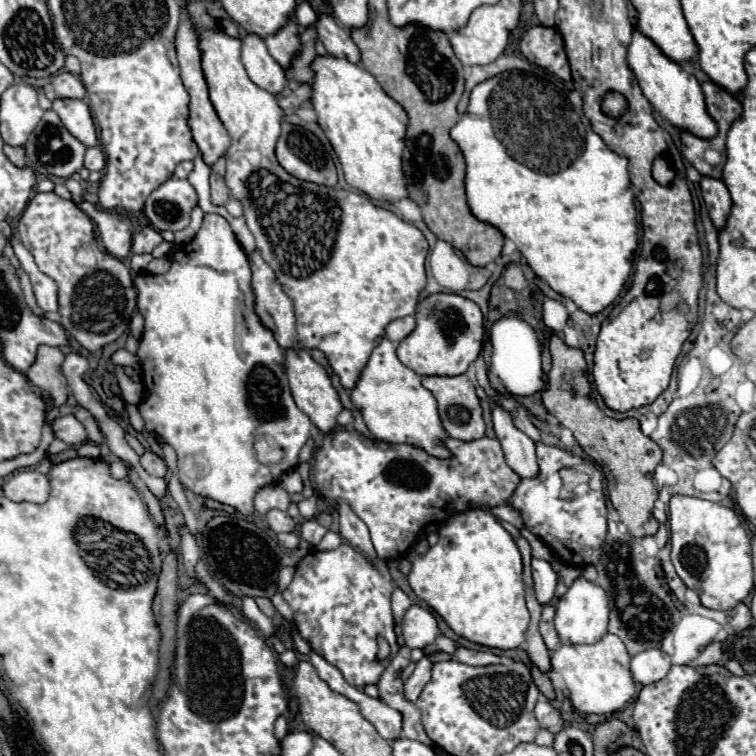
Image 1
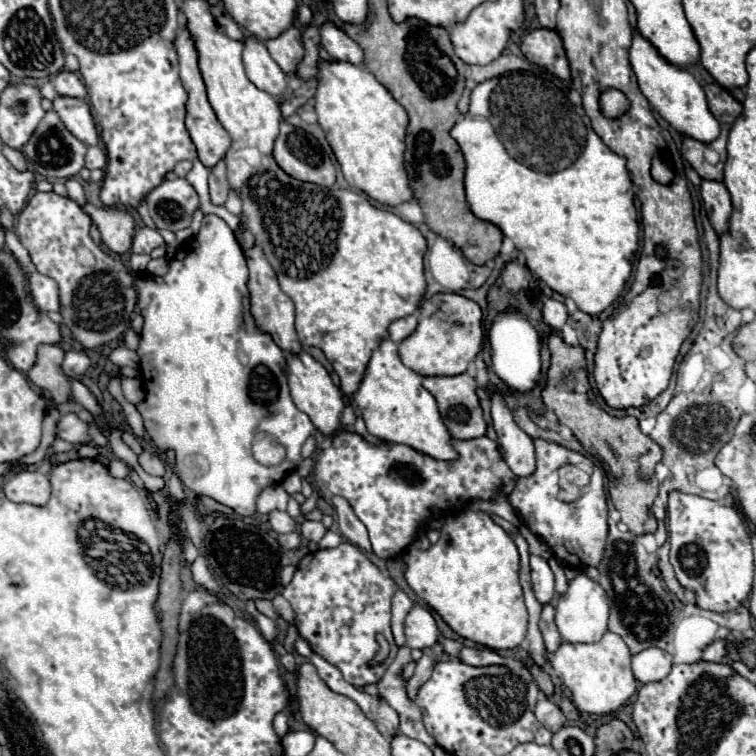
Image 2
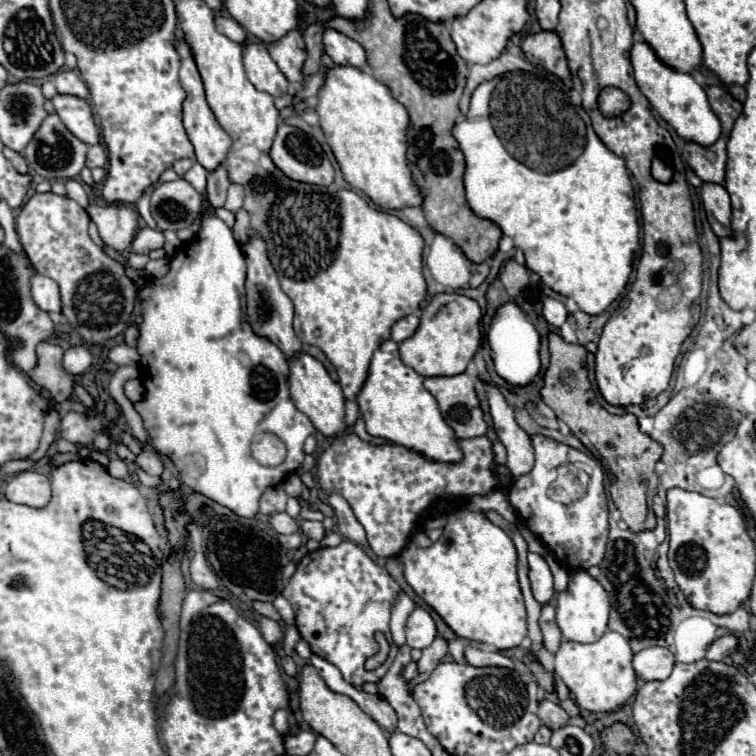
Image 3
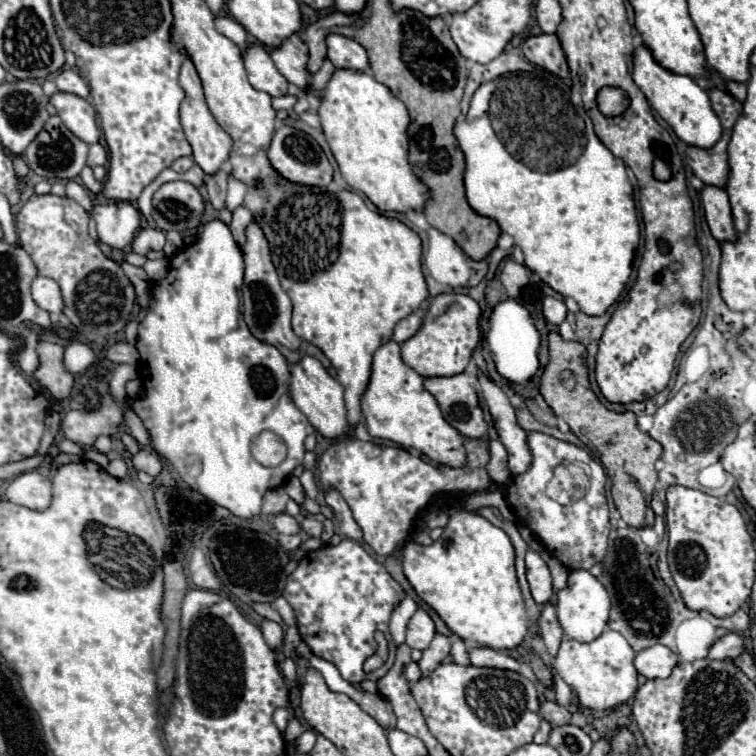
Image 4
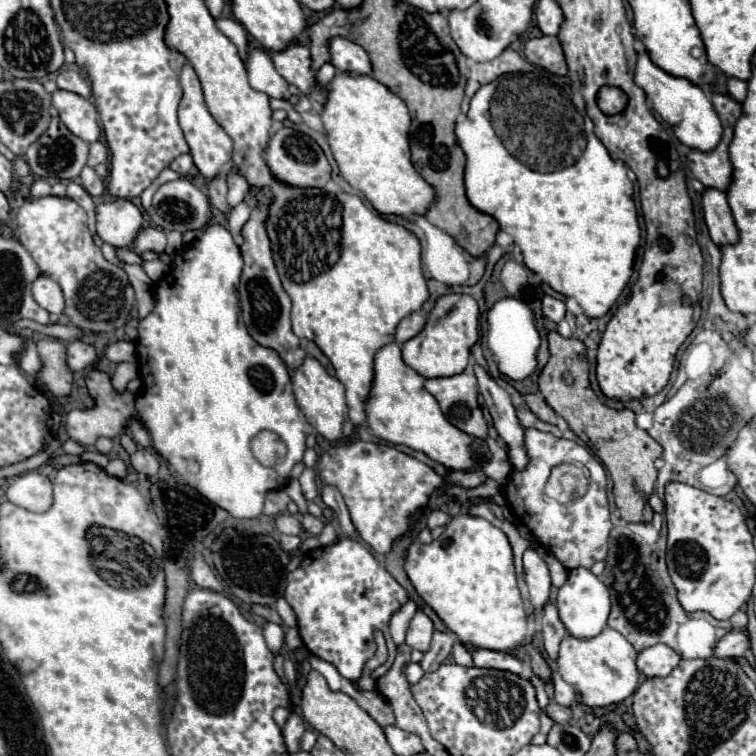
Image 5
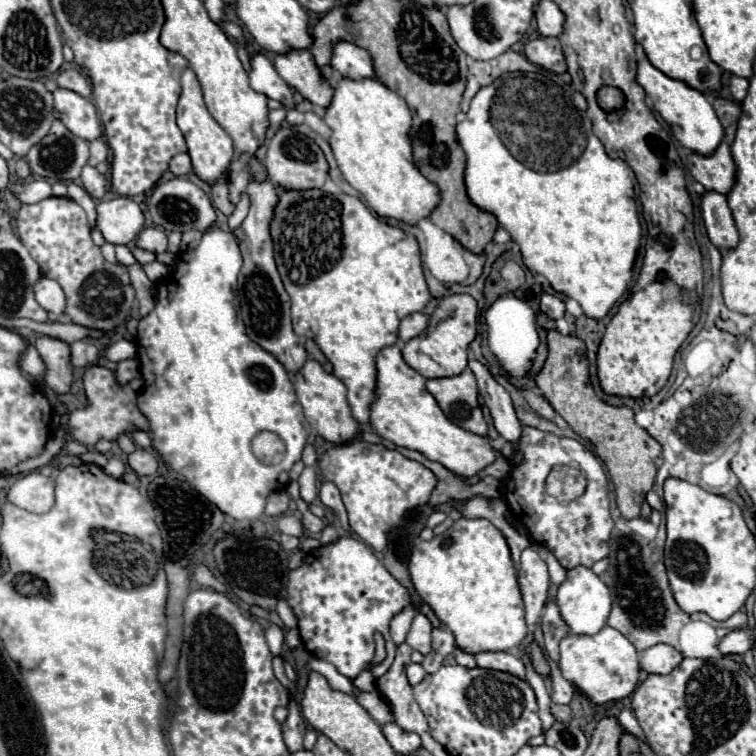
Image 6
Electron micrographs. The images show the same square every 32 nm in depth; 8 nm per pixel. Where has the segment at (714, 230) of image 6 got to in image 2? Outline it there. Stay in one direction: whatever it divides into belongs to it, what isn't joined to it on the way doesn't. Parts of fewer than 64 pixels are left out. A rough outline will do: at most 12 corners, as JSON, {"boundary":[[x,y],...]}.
{"boundary":[[704,180],[702,200],[718,236],[728,232],[732,202],[722,182]]}

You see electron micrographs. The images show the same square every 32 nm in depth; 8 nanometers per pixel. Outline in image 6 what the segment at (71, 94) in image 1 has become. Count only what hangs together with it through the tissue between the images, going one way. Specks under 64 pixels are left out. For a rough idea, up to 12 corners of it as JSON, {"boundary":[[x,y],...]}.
{"boundary":[[64,70],[56,82],[84,98],[92,94],[90,80],[80,70]]}

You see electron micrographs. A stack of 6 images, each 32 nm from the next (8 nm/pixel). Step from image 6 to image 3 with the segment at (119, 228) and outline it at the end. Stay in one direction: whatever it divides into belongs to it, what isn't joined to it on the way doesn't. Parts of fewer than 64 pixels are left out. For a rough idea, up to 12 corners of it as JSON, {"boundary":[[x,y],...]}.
{"boundary":[[128,204],[90,206],[106,246],[130,246],[138,212]]}

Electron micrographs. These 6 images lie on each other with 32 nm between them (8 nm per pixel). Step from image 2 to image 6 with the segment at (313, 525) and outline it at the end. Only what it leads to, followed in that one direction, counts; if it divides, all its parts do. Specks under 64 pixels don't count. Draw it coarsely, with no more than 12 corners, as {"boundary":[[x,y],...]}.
{"boundary":[[312,512],[302,514],[302,524],[310,534],[324,528],[318,516]]}

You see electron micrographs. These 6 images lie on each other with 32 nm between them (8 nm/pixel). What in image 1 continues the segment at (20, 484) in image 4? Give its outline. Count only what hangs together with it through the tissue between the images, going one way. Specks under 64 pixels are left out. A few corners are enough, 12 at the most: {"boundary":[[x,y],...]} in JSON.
{"boundary":[[18,470],[2,486],[12,502],[44,504],[50,482]]}

